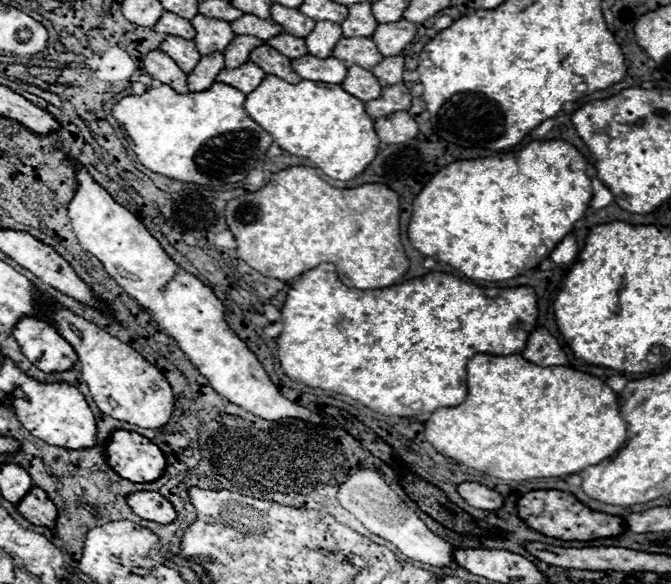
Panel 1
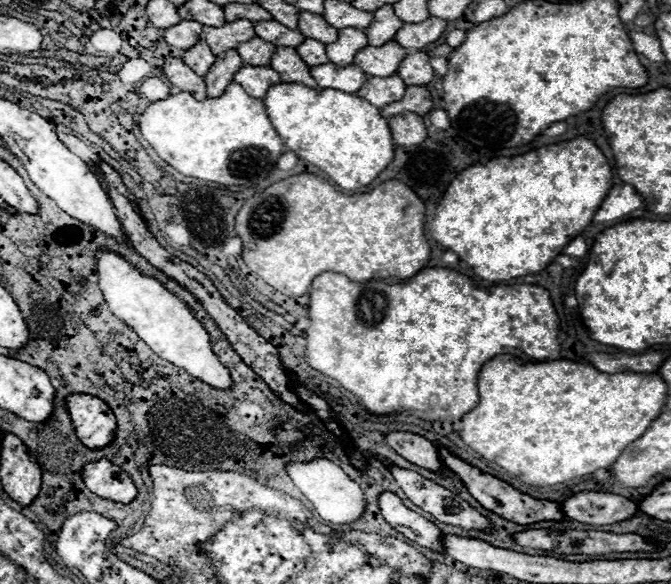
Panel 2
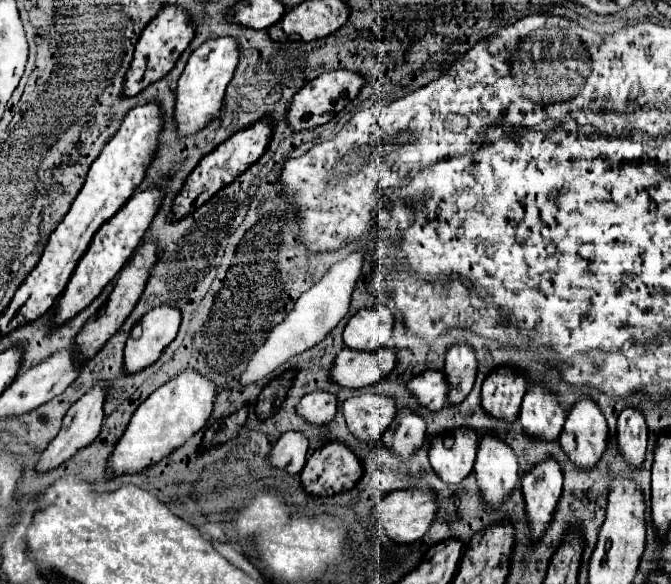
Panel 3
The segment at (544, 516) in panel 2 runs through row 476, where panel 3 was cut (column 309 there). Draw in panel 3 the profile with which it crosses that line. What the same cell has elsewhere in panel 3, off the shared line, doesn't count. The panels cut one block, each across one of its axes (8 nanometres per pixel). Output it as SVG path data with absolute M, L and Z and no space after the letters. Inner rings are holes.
M328 442L308 458L300 482L312 496L334 496L354 488L360 476L362 466L356 454L342 442Z

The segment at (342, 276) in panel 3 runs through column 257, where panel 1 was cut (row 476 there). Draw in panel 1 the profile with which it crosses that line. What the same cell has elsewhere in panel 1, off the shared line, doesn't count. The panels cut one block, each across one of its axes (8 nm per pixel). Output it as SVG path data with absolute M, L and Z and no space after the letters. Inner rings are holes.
M358 470L352 474L338 490L340 504L352 512L370 532L382 536L384 540L392 542L402 554L412 560L430 564L434 568L450 568L454 564L454 546L444 538L436 536L416 514L410 510L400 496L384 482L384 478L374 470Z

